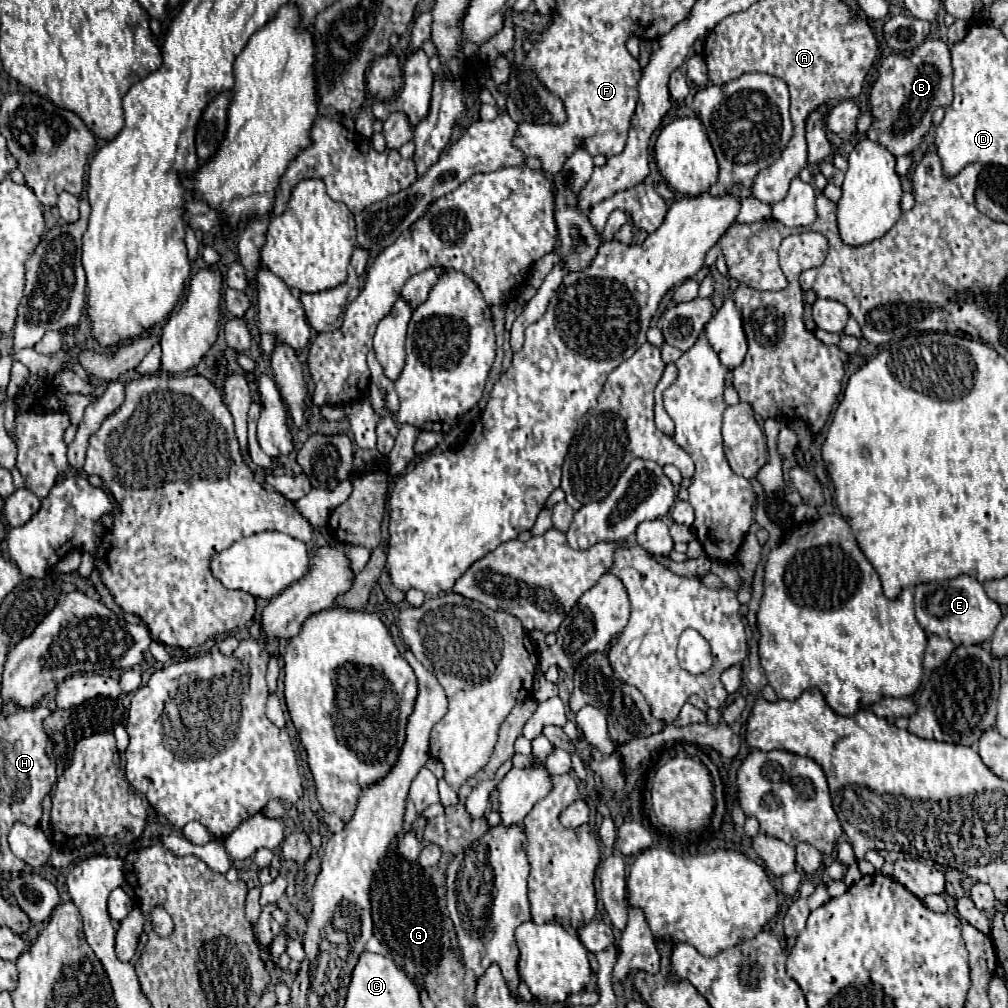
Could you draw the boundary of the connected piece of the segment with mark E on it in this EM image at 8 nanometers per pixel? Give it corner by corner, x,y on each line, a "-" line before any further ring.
961,574
943,582
925,582
913,588
915,598
915,618
927,634
937,634
949,638
955,644
981,644
991,638
995,626
1001,620
1001,608
997,602
989,600
983,586
967,574

